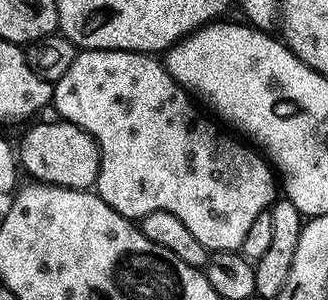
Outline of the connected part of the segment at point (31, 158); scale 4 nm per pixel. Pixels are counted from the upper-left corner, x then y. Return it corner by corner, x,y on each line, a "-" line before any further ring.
52,119
33,125
21,137
19,165
30,173
34,182
42,185
62,185
68,189
89,189
96,186
101,162
97,141
87,131
69,121

